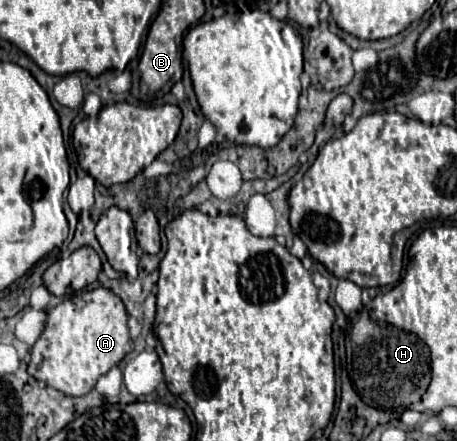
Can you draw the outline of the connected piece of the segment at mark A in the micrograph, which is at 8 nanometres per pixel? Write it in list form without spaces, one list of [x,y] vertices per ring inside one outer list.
[[[107,288],[83,290],[77,296],[63,300],[59,306],[51,308],[47,312],[45,330],[41,332],[39,340],[31,348],[31,360],[27,364],[27,372],[33,378],[45,382],[47,386],[51,386],[67,396],[83,396],[95,386],[99,376],[107,374],[129,352],[131,352],[131,338],[129,338],[129,328],[127,328],[127,310],[125,310],[121,298]]]

